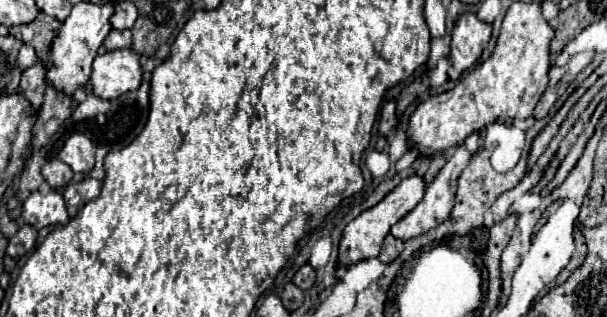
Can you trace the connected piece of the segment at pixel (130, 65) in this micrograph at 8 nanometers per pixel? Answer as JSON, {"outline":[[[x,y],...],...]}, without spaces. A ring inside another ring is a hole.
{"outline":[[[110,50],[92,62],[92,94],[102,100],[114,100],[136,90],[142,80],[140,56],[132,50]]]}

